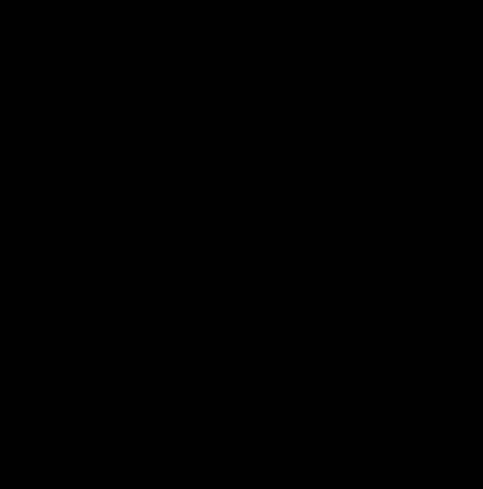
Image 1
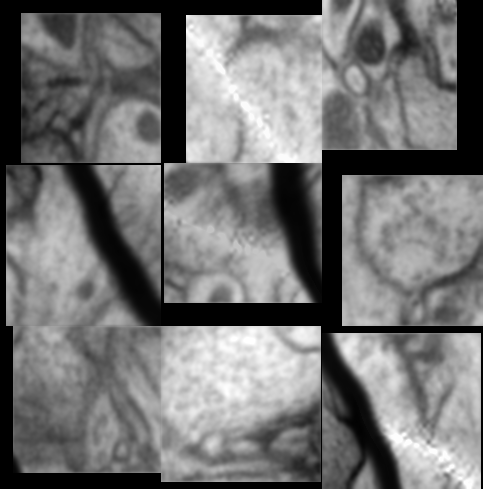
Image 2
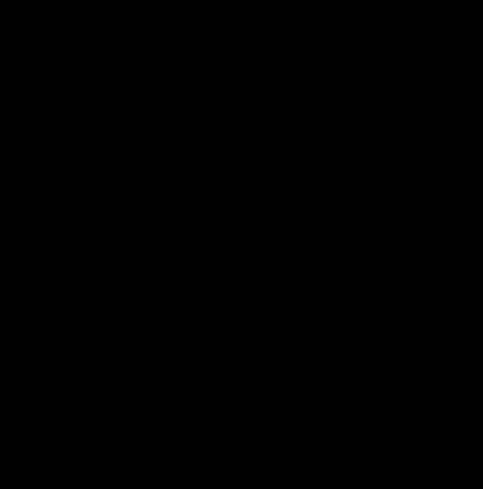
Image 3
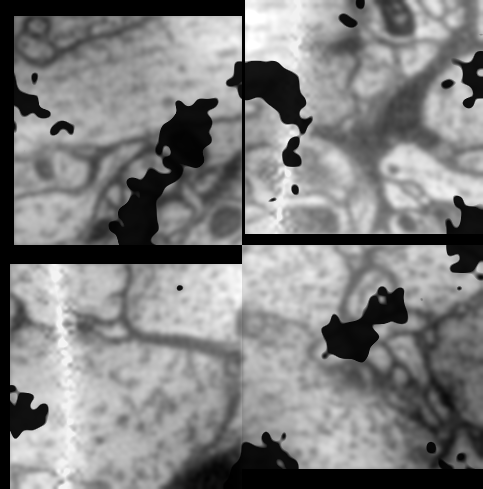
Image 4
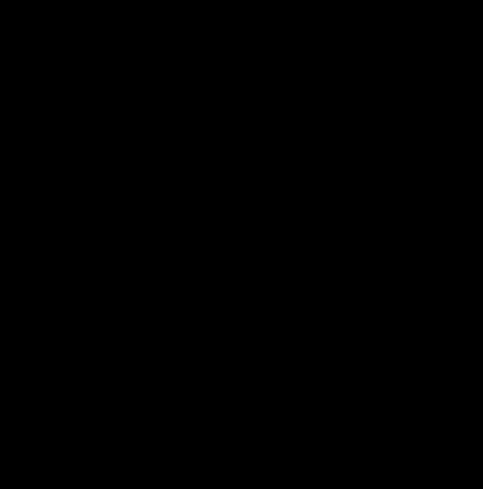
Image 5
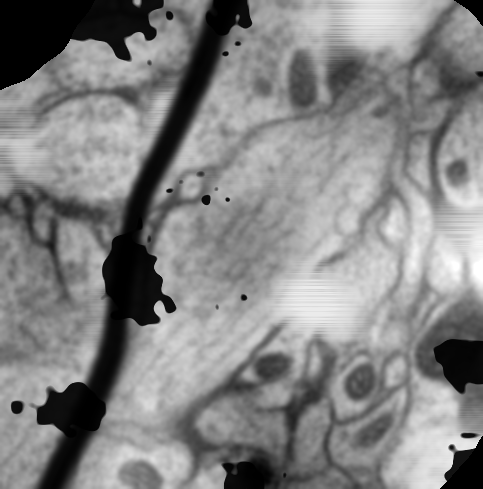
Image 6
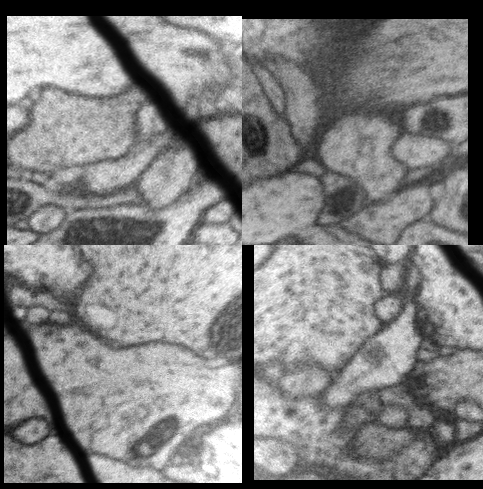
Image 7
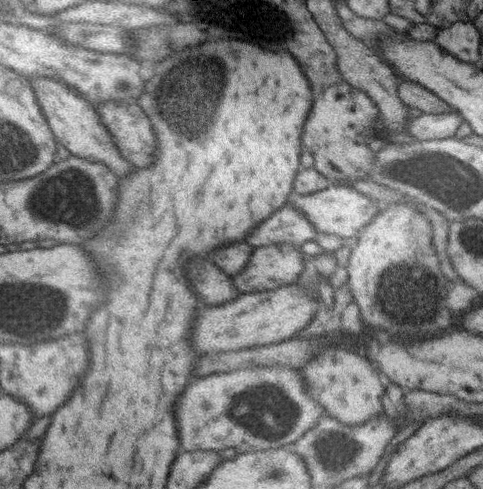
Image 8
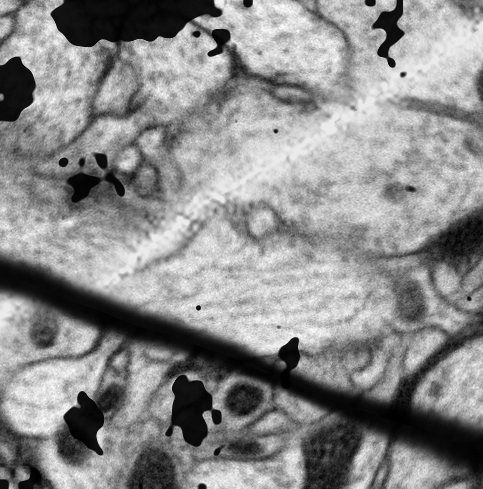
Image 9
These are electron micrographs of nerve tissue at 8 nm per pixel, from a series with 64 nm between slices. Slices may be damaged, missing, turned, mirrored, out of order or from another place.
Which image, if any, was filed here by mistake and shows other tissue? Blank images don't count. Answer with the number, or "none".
8

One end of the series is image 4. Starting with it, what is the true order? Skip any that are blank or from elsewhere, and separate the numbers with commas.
4, 9, 6, 7, 2

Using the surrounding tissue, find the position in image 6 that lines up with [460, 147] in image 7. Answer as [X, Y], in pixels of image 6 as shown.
[310, 366]

